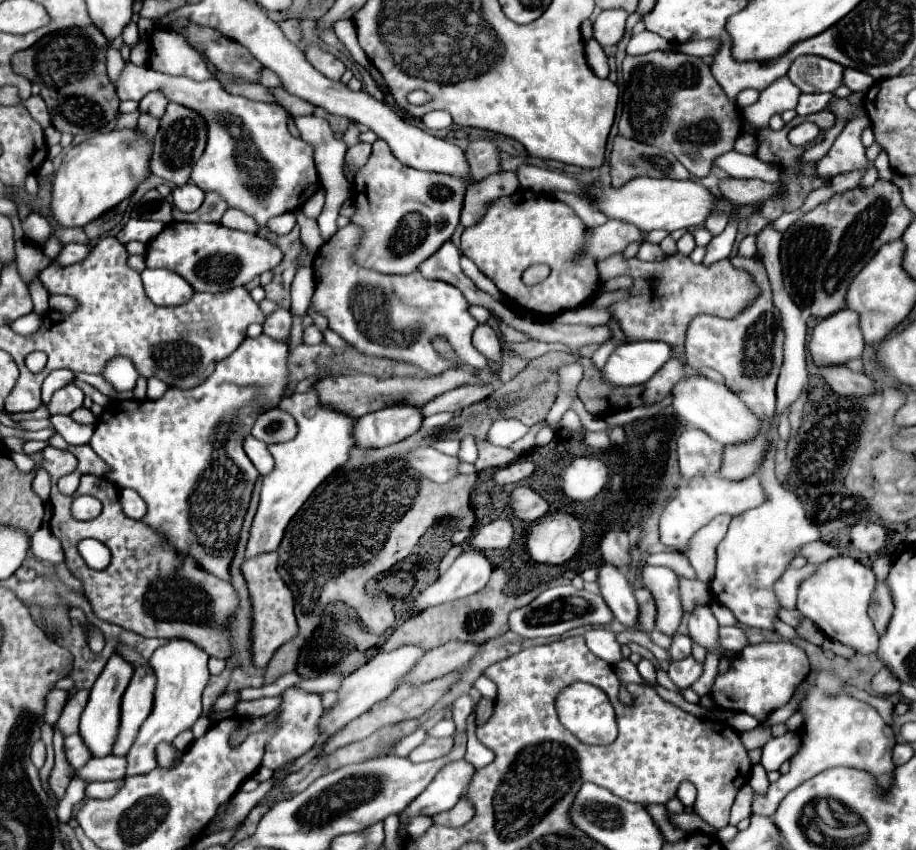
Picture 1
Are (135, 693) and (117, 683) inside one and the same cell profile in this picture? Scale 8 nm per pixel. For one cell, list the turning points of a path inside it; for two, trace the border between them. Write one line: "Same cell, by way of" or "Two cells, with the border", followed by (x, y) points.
Two cells, with the border (112, 754), (114, 744), (118, 740), (118, 730), (120, 729), (122, 694), (125, 694), (130, 678), (133, 677), (134, 668)

